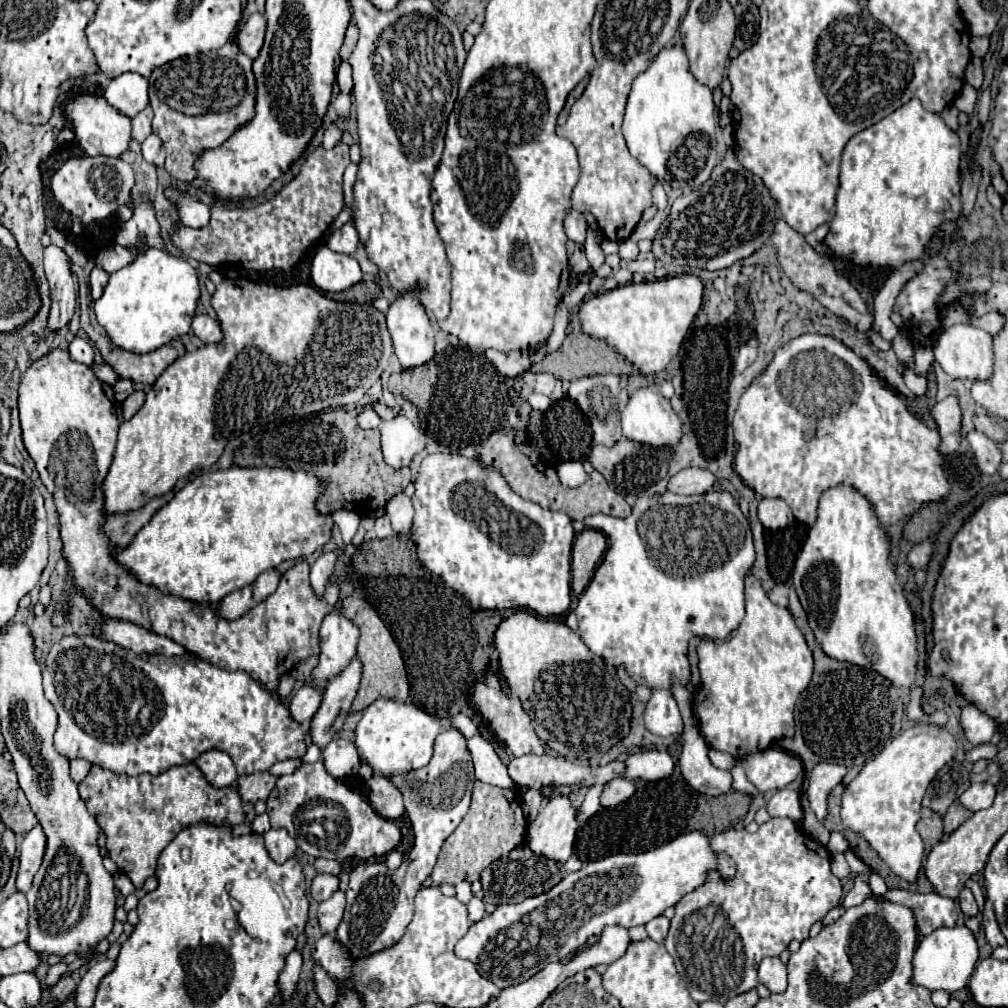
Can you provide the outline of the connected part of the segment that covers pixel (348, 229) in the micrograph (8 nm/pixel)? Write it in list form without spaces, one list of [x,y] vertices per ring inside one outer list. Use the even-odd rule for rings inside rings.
[[[349,220],[339,230],[335,230],[331,234],[331,238],[327,240],[327,246],[331,250],[335,250],[335,252],[341,252],[341,254],[353,254],[357,250],[357,246],[359,246],[359,234],[355,230],[353,220]]]

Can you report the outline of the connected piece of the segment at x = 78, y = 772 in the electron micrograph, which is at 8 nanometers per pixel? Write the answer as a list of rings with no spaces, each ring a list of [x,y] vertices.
[[[75,760],[75,762],[71,762],[69,772],[71,772],[73,782],[77,782],[77,784],[79,784],[79,782],[81,782],[81,780],[87,776],[89,768],[91,768],[91,764],[89,764],[89,762],[83,762],[83,760]]]

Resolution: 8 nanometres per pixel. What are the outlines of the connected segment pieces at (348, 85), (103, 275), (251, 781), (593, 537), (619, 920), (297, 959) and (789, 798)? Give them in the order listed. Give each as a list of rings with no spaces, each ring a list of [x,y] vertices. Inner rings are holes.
[[[341,62],[339,72],[337,72],[337,84],[339,84],[339,90],[341,92],[351,94],[353,80],[351,80],[351,66],[349,66],[349,62]]]
[[[95,265],[91,270],[91,280],[89,280],[89,286],[91,286],[91,297],[94,301],[98,300],[105,290],[109,282],[109,272],[105,272],[100,266]]]
[[[255,772],[249,776],[241,776],[237,780],[237,792],[247,802],[267,800],[269,792],[275,788],[277,776],[271,776],[269,772]]]
[[[583,530],[577,534],[573,544],[573,556],[571,556],[571,592],[573,596],[581,596],[587,582],[591,580],[591,574],[595,570],[597,560],[603,556],[607,546],[605,534],[599,530]]]
[[[701,832],[677,836],[675,840],[649,852],[615,854],[603,860],[587,862],[581,870],[567,874],[551,890],[539,896],[525,898],[519,904],[501,904],[491,914],[485,914],[479,922],[473,922],[469,932],[455,944],[455,952],[459,958],[475,962],[477,972],[483,978],[497,984],[499,988],[515,986],[543,970],[547,964],[561,962],[573,956],[579,948],[587,944],[591,936],[599,936],[607,924],[619,924],[623,928],[647,924],[651,918],[663,914],[665,908],[675,906],[675,902],[679,902],[683,894],[689,894],[691,890],[699,888],[707,878],[707,870],[711,868],[717,868],[723,874],[723,878],[731,878],[735,874],[731,858],[727,858],[727,854],[713,854],[709,838]]]
[[[291,950],[287,954],[287,964],[285,964],[285,970],[281,972],[281,978],[279,978],[279,986],[281,986],[281,1000],[289,1000],[293,990],[295,990],[295,984],[299,980],[299,972],[301,972],[301,952],[299,950]]]
[[[791,788],[777,790],[773,798],[767,802],[767,812],[769,816],[781,816],[781,818],[795,818],[799,822],[803,818],[803,808],[799,800],[799,792]]]

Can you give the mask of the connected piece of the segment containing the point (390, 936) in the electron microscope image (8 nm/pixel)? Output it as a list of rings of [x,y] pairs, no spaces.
[[[447,728],[435,740],[431,762],[411,774],[391,778],[403,790],[405,810],[413,824],[413,848],[397,870],[389,870],[383,862],[359,864],[351,870],[349,888],[345,892],[347,906],[337,928],[337,942],[347,948],[351,960],[367,958],[401,940],[407,924],[413,918],[413,898],[421,882],[431,874],[437,854],[445,838],[459,826],[471,804],[471,790],[475,782],[467,738],[457,728]]]

